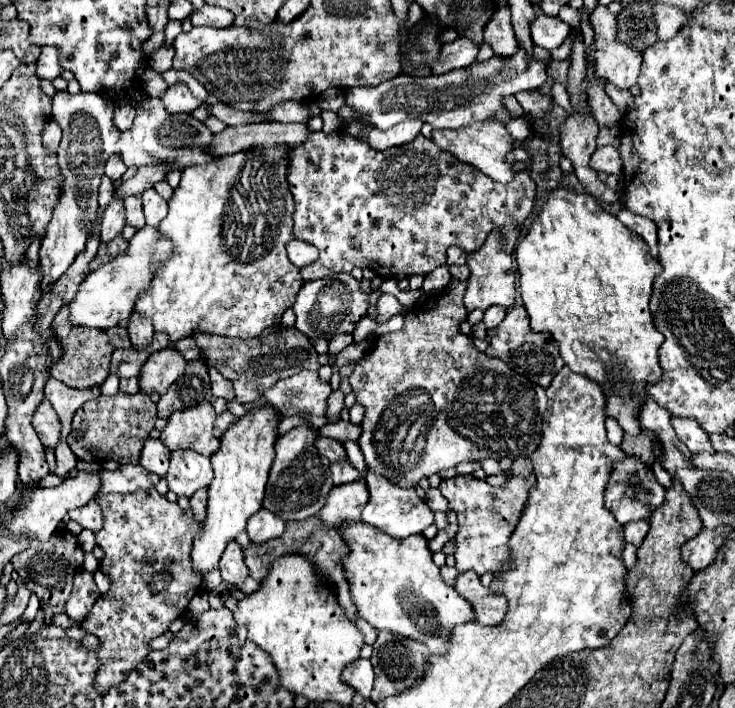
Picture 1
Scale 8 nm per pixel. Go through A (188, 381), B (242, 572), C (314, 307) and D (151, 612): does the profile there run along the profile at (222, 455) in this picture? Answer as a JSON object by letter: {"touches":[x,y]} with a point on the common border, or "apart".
{"A":"apart","B":{"touches":[224,550]},"C":"apart","D":{"touches":[191,551]}}

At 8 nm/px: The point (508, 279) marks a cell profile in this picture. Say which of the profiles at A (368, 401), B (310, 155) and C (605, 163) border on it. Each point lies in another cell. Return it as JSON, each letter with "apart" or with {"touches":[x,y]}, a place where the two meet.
{"A":{"touches":[463,297]},"B":{"touches":[490,232]},"C":"apart"}

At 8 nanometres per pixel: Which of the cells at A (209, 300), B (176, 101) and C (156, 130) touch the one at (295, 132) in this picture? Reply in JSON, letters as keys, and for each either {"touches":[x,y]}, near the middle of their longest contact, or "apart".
{"A":{"touches":[253,147]},"B":"apart","C":{"touches":[209,145]}}

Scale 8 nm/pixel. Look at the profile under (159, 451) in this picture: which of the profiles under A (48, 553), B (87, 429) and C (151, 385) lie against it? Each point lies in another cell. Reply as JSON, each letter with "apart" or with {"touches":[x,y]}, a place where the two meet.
{"A":"apart","B":{"touches":[142,448]},"C":"apart"}

